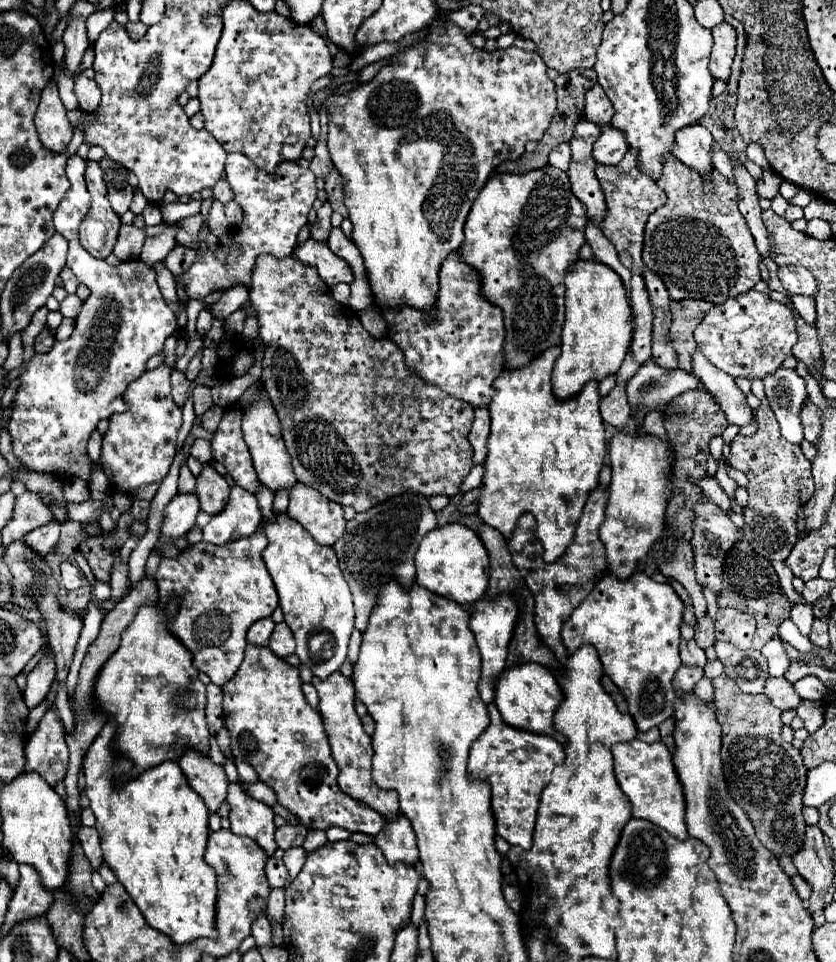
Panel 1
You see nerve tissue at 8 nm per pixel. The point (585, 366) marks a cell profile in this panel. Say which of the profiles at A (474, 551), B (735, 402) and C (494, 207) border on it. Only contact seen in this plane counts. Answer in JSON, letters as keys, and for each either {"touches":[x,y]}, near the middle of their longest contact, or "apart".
{"A":"apart","B":"apart","C":{"touches":[564,300]}}

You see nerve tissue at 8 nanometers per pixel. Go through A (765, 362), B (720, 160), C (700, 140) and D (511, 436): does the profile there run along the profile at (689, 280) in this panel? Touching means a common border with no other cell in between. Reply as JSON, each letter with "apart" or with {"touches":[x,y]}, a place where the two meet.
{"A":{"touches":[732,297]},"B":{"touches":[726,178]},"C":{"touches":[697,174]},"D":"apart"}

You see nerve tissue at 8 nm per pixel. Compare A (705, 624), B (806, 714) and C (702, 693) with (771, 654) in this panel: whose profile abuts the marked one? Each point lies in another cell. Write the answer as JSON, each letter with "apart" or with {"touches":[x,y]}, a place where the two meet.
{"A":"apart","B":"apart","C":"apart"}

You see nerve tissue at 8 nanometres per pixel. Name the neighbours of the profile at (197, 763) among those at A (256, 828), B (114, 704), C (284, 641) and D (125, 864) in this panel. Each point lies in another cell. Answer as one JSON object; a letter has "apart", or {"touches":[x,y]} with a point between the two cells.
{"A":{"touches":[226,790]},"B":{"touches":[193,748]},"C":"apart","D":{"touches":[193,788]}}

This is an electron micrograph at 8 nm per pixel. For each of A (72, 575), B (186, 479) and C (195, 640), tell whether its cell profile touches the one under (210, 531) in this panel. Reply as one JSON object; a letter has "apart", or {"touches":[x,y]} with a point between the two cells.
{"A":"apart","B":"apart","C":{"touches":[229,541]}}

